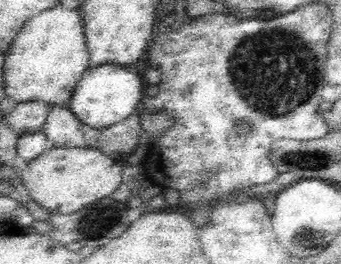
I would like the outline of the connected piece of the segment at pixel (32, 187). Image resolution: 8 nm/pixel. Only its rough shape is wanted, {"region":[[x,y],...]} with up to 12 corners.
{"region":[[48,146],[20,178],[38,205],[70,215],[112,195],[126,163]]}

